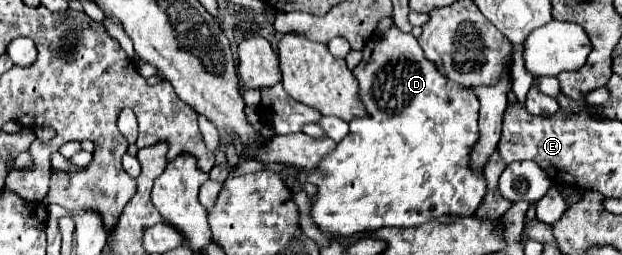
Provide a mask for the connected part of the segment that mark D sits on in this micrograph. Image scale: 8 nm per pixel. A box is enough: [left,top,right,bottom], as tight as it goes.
[308,16,486,236]

